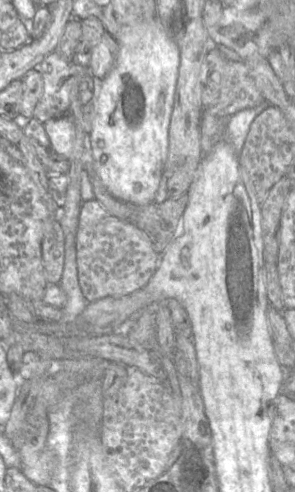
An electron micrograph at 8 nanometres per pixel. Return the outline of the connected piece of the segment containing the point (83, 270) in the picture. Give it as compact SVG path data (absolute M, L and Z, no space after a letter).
M96 199L82 202L76 236L76 259L79 285L86 300L91 303L111 296L120 297L143 288L154 275L160 260L149 236L134 224L112 215Z

